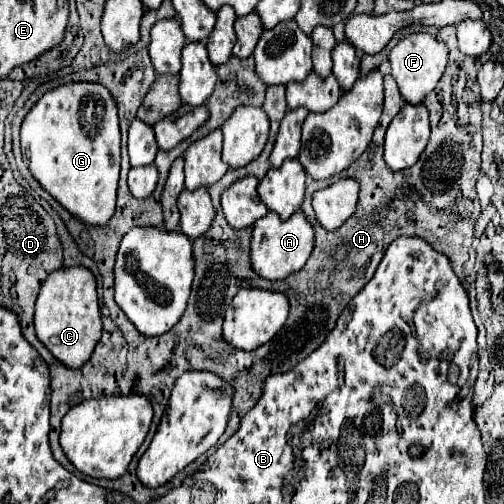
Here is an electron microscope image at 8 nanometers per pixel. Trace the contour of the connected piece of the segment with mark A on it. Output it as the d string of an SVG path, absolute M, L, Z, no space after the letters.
M270 211L268 215L254 223L250 259L254 271L264 279L284 279L290 273L296 273L306 265L312 249L314 249L314 229L302 211L296 211L288 221L278 219L278 215Z

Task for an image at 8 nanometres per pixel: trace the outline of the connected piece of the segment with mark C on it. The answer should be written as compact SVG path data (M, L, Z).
M62 267L50 273L50 277L42 283L42 289L36 301L34 327L36 327L36 337L66 367L80 369L90 359L102 333L96 279L90 273L90 269Z

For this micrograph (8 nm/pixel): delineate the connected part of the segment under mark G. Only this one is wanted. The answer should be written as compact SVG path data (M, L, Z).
M68 83L44 93L20 129L24 161L34 179L86 225L106 225L116 209L120 129L116 101L98 83Z

